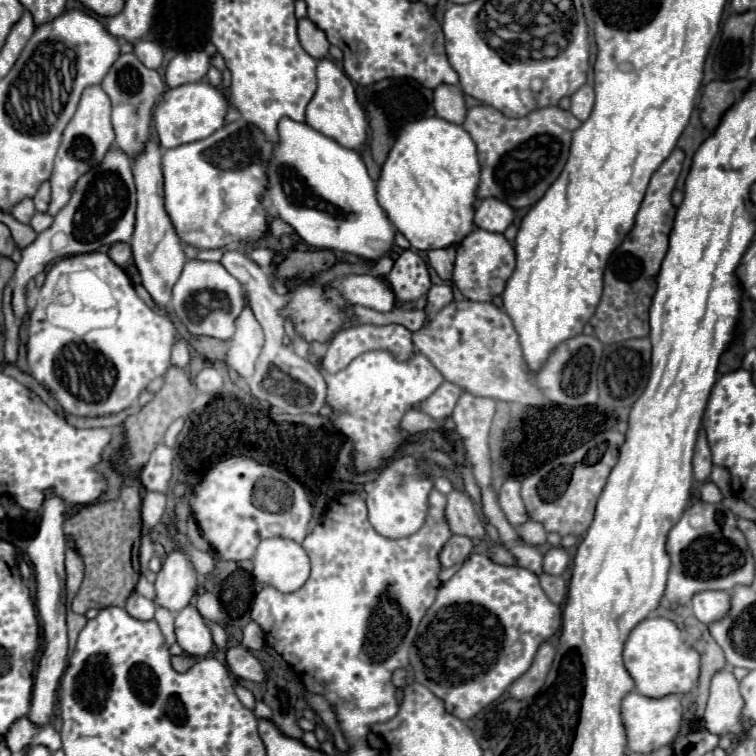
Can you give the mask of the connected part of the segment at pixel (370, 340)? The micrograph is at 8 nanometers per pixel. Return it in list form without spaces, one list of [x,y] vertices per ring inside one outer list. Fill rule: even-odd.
[[[366,324],[366,326],[350,326],[350,328],[344,328],[336,334],[336,338],[330,342],[324,358],[322,358],[322,366],[328,370],[328,372],[338,372],[342,368],[346,368],[356,356],[368,352],[368,350],[390,350],[398,360],[408,360],[416,350],[414,350],[414,344],[410,340],[410,330],[406,330],[404,326],[398,326],[398,324],[390,324],[390,326],[372,326],[372,324]]]

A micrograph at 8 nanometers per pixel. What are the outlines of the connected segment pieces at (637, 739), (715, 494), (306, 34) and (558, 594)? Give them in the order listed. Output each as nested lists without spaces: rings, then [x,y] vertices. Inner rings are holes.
[[[630,692],[622,700],[622,720],[626,726],[628,750],[636,754],[650,754],[652,750],[658,750],[660,746],[668,746],[674,742],[682,724],[682,704],[678,696],[666,696],[654,700],[638,692]]]
[[[704,482],[700,494],[702,494],[702,500],[704,502],[720,502],[722,500],[722,494],[720,494],[718,486],[712,484],[712,482]]]
[[[302,18],[298,22],[298,38],[300,38],[300,44],[302,48],[316,60],[324,58],[328,54],[328,40],[324,36],[324,32],[320,28],[316,28],[308,18]]]
[[[542,574],[540,576],[540,584],[544,588],[544,592],[548,594],[548,598],[556,604],[560,604],[566,598],[566,582],[562,576],[550,576],[550,574]]]

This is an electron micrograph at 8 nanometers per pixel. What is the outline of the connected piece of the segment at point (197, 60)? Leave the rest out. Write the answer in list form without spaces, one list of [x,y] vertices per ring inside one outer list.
[[[207,44],[200,52],[192,50],[192,52],[176,54],[166,68],[166,76],[164,76],[166,84],[170,88],[176,88],[188,82],[202,80],[210,68],[210,59],[212,61],[216,53],[216,47],[213,44]]]

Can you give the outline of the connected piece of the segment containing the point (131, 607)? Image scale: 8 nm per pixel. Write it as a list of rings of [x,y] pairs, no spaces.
[[[132,592],[128,596],[128,602],[126,602],[124,608],[136,620],[152,620],[154,618],[154,602],[140,596],[138,592]]]

